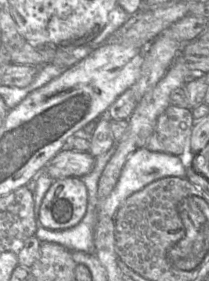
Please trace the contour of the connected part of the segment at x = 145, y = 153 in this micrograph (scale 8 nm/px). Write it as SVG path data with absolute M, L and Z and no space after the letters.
M139 148L124 164L118 182L103 201L103 211L114 217L133 193L151 182L167 176L186 177L187 161L182 156Z

